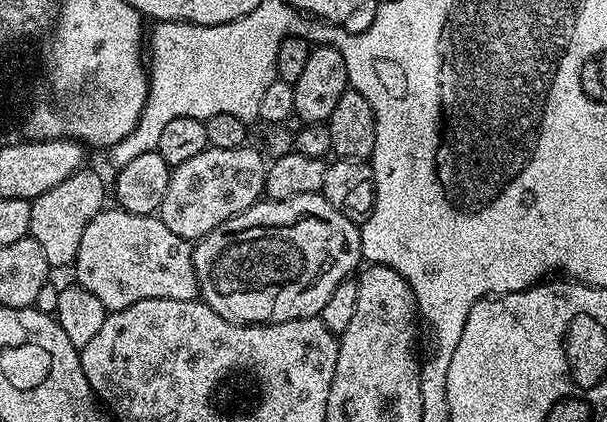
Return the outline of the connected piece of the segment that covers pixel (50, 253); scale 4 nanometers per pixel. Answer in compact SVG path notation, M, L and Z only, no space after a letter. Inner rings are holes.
M89 170L71 173L67 181L59 181L55 189L47 189L47 193L31 202L29 235L39 241L39 249L43 249L43 257L47 257L50 268L72 268L76 264L79 241L83 241L83 229L87 229L87 225L91 225L91 221L106 206L107 183L101 180L99 172Z

